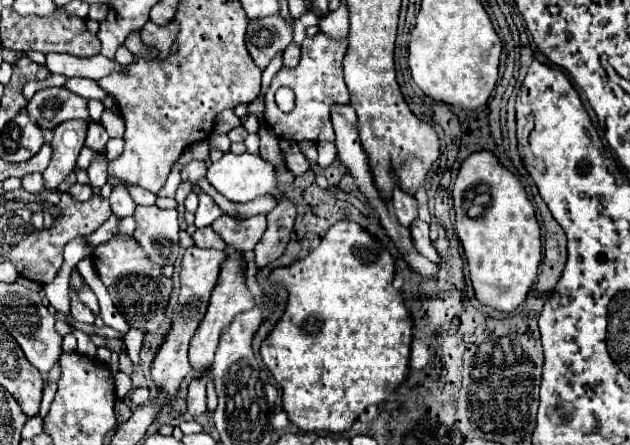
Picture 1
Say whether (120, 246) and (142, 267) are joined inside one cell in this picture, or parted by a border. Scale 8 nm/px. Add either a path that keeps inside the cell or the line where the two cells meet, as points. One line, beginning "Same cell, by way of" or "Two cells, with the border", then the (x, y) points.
Same cell, by way of (127, 261)

